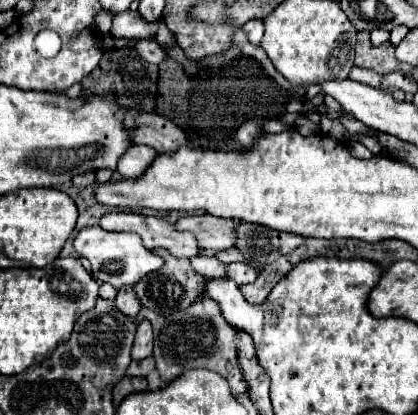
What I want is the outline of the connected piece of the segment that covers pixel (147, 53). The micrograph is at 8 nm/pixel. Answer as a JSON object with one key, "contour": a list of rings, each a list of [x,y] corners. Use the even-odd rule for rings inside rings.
{"contour":[[[115,38],[115,42],[117,42],[117,46],[119,48],[125,48],[125,46],[133,46],[137,52],[139,52],[139,56],[141,58],[145,58],[147,62],[151,62],[151,64],[159,64],[163,58],[165,58],[165,52],[163,52],[163,48],[155,42],[155,40],[139,40],[139,42],[127,42],[127,40],[117,40]]]}

